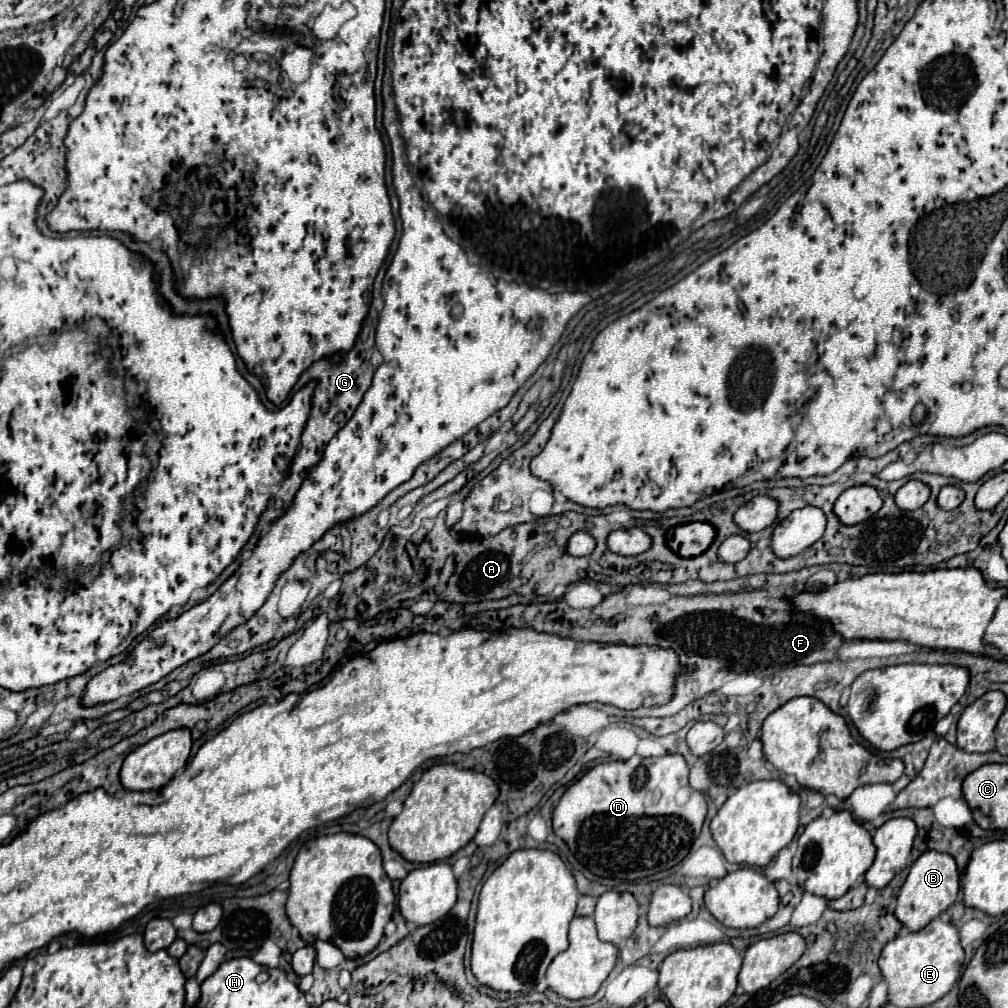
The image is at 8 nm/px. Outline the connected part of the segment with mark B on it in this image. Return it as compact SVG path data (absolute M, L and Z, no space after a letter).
M927 850L915 860L905 884L899 890L895 916L911 932L917 932L925 928L933 918L937 918L943 910L947 910L955 902L957 892L959 892L959 872L953 856L937 850Z

